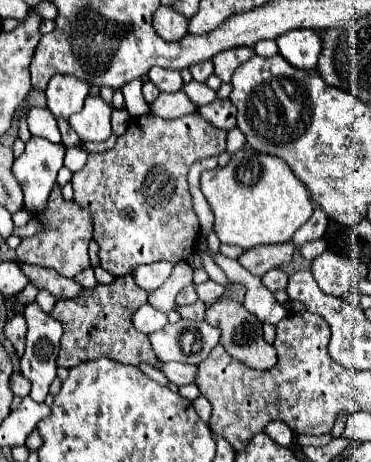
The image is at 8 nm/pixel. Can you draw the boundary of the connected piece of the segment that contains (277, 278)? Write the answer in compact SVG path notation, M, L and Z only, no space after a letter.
M273 268L269 272L265 272L265 276L261 276L261 282L263 286L267 286L271 292L277 292L277 290L285 290L287 288L287 274L279 268Z

